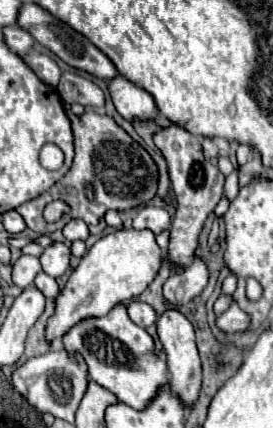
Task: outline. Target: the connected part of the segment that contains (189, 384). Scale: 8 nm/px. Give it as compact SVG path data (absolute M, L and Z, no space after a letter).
M169 309L157 319L157 331L159 331L159 339L163 343L165 357L167 357L169 387L173 389L173 393L177 393L181 405L185 405L185 409L191 409L193 401L197 401L199 391L201 391L201 361L195 347L193 325L177 309Z

